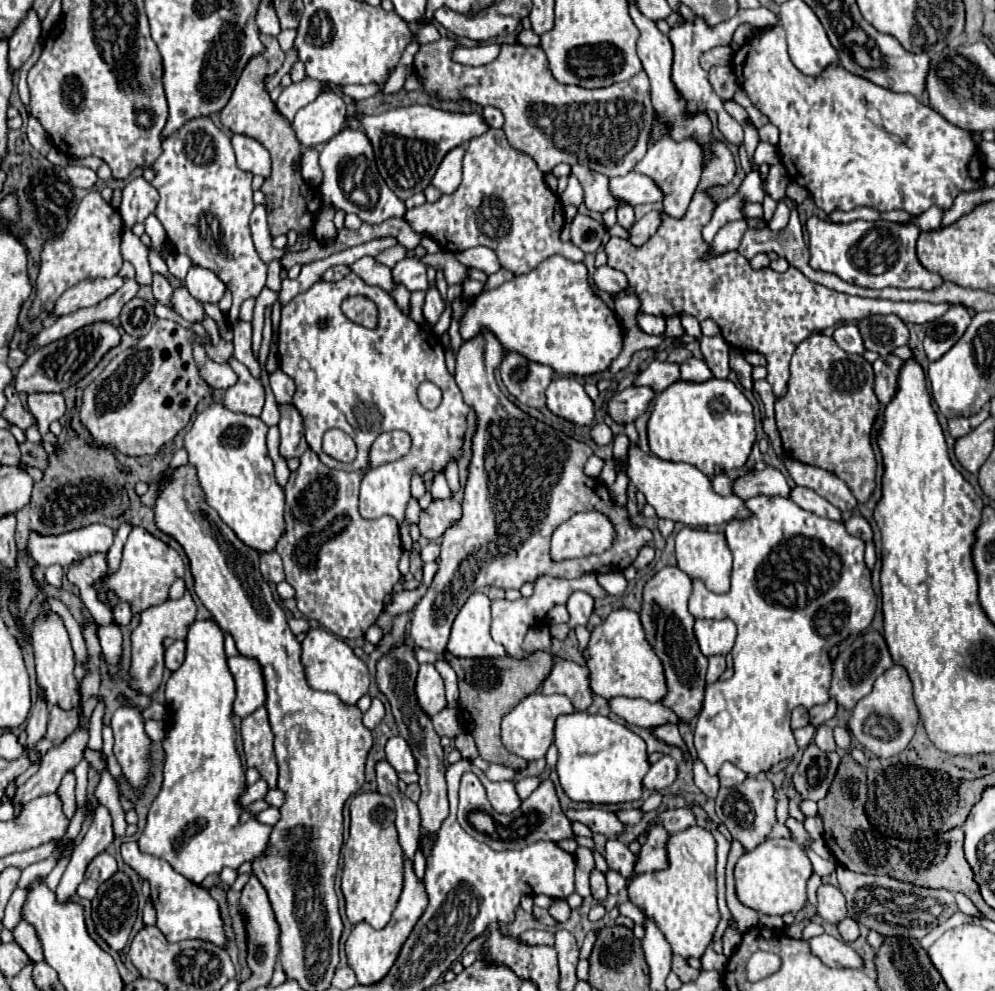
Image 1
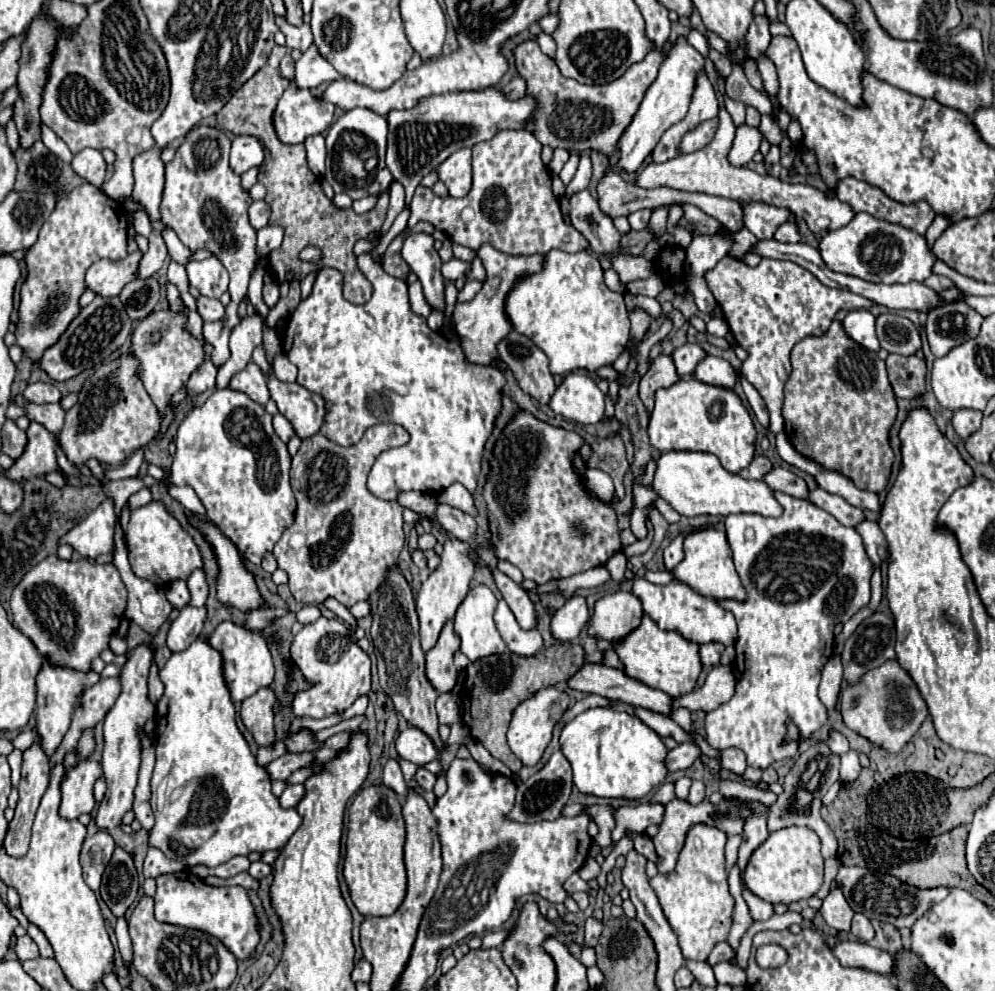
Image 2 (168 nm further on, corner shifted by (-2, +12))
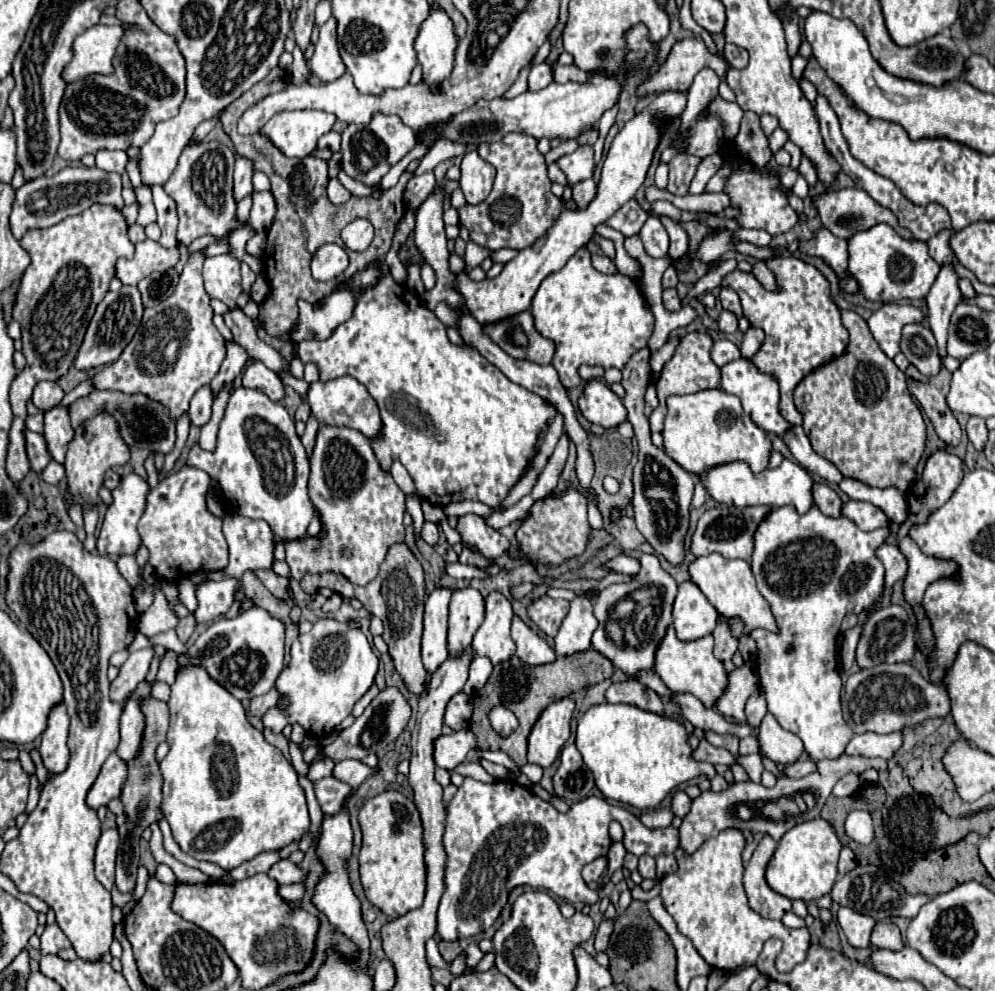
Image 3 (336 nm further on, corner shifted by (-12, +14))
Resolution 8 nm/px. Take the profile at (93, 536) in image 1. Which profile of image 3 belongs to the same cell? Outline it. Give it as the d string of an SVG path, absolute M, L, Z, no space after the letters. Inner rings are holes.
M129 473L129 475L121 477L119 485L113 489L113 503L107 507L103 527L97 537L97 551L101 555L121 555L121 553L133 555L135 553L137 545L141 543L141 537L137 533L137 521L139 521L141 513L145 511L147 493L149 493L149 487L147 487L145 479L141 479L139 475Z

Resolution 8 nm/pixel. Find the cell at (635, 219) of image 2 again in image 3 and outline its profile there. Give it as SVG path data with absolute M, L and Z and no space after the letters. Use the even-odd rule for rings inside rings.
M649 215L643 229L639 231L639 237L643 241L647 255L651 255L651 257L665 257L667 255L669 235L657 215Z

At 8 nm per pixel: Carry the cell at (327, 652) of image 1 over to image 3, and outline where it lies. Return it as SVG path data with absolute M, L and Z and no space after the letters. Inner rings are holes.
M319 619L313 629L299 635L291 647L291 661L281 671L275 687L291 701L283 713L269 709L263 717L263 725L273 733L281 733L287 723L299 723L309 735L323 737L333 731L353 709L353 705L369 691L377 673L377 655L373 653L367 637L335 619Z

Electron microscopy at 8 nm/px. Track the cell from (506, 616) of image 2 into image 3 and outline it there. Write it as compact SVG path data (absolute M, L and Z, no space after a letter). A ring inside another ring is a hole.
M513 615L511 621L511 637L517 643L517 657L531 665L543 665L551 663L555 659L555 651L549 647L549 643L537 635L527 623L523 623L517 615Z

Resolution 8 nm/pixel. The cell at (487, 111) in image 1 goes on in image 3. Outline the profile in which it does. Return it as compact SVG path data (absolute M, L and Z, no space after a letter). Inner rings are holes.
M541 63L541 65L533 65L531 73L529 73L529 91L539 91L545 85L549 85L553 81L553 73L551 73L551 65L549 63Z

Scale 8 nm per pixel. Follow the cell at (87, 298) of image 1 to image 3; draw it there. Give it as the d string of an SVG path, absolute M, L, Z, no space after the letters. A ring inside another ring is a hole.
M147 239L143 243L137 243L133 259L117 259L115 277L123 285L137 285L151 273L163 273L165 269L171 269L177 261L179 261L177 247L165 249L159 243Z

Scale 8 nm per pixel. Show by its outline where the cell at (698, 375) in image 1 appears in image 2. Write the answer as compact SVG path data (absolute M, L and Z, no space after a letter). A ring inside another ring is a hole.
M709 355L697 365L695 379L699 379L701 383L707 383L707 385L735 389L735 385L737 385L737 371L733 369L733 365L727 359Z

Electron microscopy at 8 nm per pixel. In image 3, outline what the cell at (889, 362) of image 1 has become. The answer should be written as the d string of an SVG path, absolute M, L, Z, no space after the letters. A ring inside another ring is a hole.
M909 365L905 371L907 389L931 419L939 439L955 447L961 439L961 429L945 401L945 395L949 391L949 377L951 373L945 367L941 367L937 375L923 375L915 365Z

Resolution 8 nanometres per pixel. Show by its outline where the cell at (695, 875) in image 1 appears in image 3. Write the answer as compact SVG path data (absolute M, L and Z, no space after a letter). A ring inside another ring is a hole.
M725 829L717 837L707 839L691 857L679 855L677 873L665 875L661 881L663 905L675 919L677 929L691 939L699 955L711 967L719 967L731 973L741 965L755 965L765 941L779 937L783 941L783 951L777 955L775 965L779 971L789 971L793 965L805 959L809 949L809 931L805 927L789 929L781 921L765 919L749 907L741 883L743 847L743 833L739 829Z

